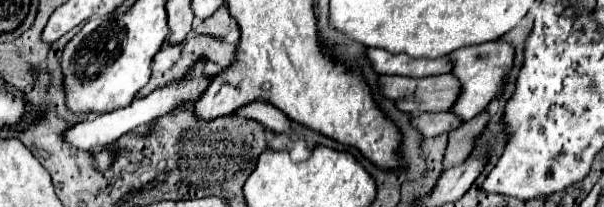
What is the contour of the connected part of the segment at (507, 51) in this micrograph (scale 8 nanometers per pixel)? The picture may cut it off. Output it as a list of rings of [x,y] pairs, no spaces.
[[[499,39],[495,43],[483,43],[483,45],[467,47],[467,49],[457,49],[455,53],[451,53],[449,59],[453,63],[453,73],[455,73],[455,77],[459,77],[461,85],[463,85],[461,95],[459,95],[459,99],[451,111],[455,115],[463,117],[465,121],[469,121],[475,115],[479,115],[481,111],[485,111],[485,107],[499,93],[503,93],[505,77],[511,73],[511,67],[513,67],[513,57],[515,57],[515,49],[505,39]]]

